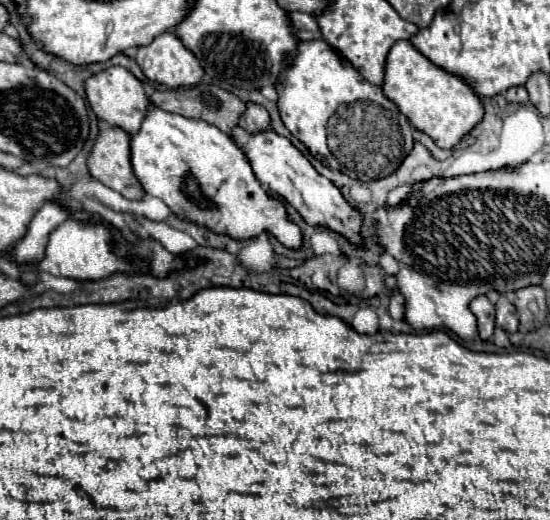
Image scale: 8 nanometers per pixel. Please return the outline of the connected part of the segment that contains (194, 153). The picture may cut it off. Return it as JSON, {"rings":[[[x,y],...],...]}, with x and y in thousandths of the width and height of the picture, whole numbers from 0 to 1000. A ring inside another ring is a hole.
{"rings":[[[271,202],[256,248],[238,260],[238,321],[260,367],[300,387],[318,413],[336,410],[347,425],[391,448],[416,448],[424,460],[456,460],[485,444],[518,475],[547,475],[547,440],[522,417],[518,398],[482,371],[485,363],[464,344],[442,290],[427,283],[420,263],[376,233],[344,229]],[[340,329],[347,329],[347,337],[362,344],[362,360],[391,383],[391,406],[347,406],[347,398],[340,398],[340,383],[325,375],[325,344],[333,344]]]}

